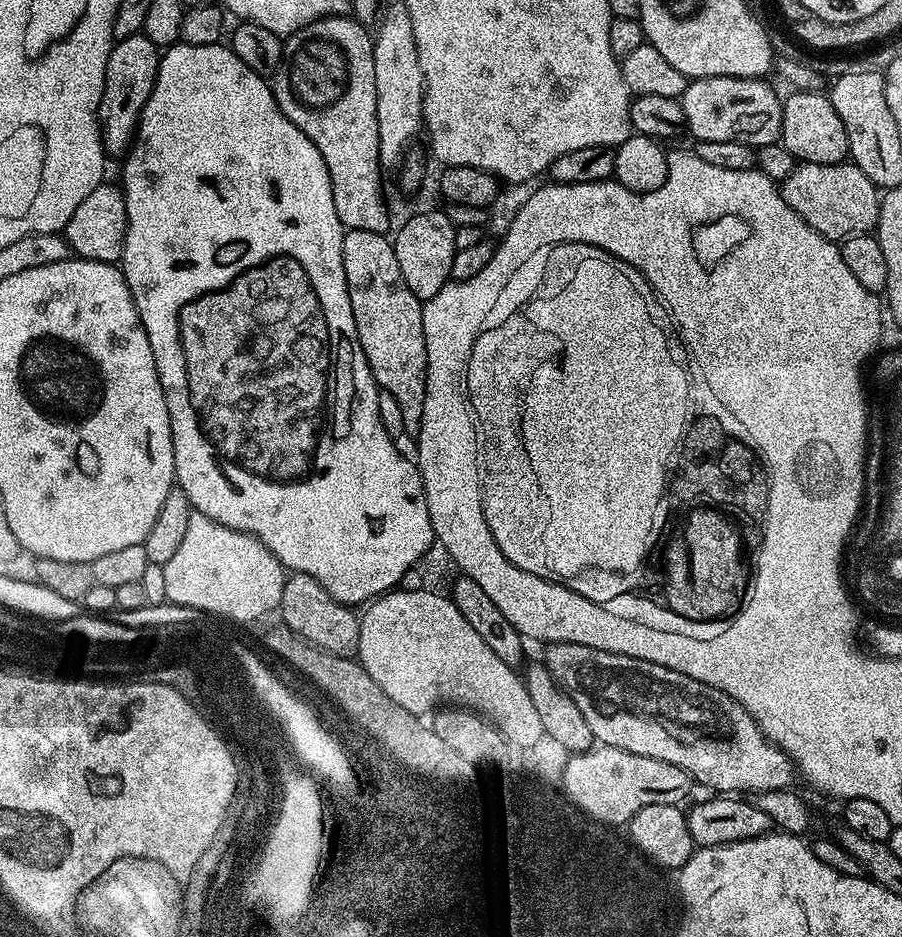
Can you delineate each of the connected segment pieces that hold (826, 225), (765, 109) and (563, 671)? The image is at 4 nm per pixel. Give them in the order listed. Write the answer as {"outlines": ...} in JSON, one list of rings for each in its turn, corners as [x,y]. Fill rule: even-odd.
{"outlines":[[[[851,162],[842,164],[797,163],[779,185],[780,193],[794,211],[820,236],[843,242],[851,236],[863,236],[875,229],[880,217],[881,193],[876,184]]],[[[702,76],[693,79],[684,90],[682,103],[684,106],[684,122],[687,131],[692,131],[693,141],[699,142],[730,142],[737,140],[743,144],[759,146],[775,144],[780,140],[782,126],[782,110],[784,109],[781,97],[776,97],[774,89],[764,78],[738,78],[737,76]]],[[[574,642],[550,644],[543,650],[545,651],[542,656],[543,663],[548,665],[552,676],[564,692],[570,694],[570,698],[574,698],[574,706],[578,706],[578,710],[582,710],[582,718],[586,718],[587,724],[590,725],[593,741],[599,742],[603,747],[626,750],[630,754],[642,754],[642,758],[658,758],[662,762],[670,762],[674,766],[682,766],[682,770],[689,772],[697,785],[705,784],[706,787],[713,788],[711,791],[716,794],[753,794],[793,787],[794,761],[792,757],[785,754],[777,744],[772,743],[764,735],[763,730],[756,725],[756,719],[740,703],[734,698],[730,698],[722,690],[718,690],[714,686],[706,686],[706,682],[697,682],[686,674],[678,674],[678,670],[670,670],[666,666],[658,666],[654,662],[635,660],[630,656],[614,654],[606,650],[594,650],[590,646],[578,646]]]]}

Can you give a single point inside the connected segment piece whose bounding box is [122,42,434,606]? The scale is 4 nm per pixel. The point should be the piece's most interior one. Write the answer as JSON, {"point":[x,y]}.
{"point":[233,253]}

